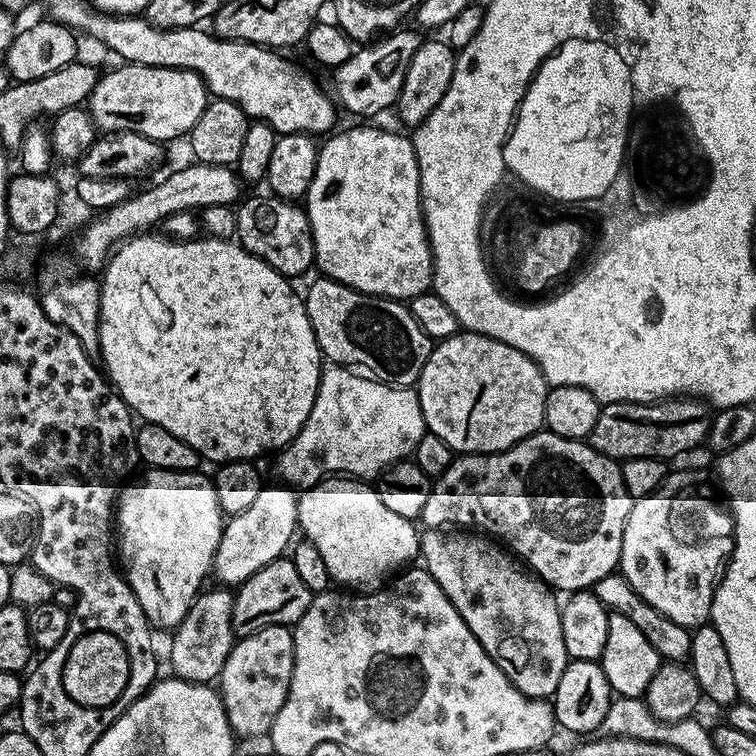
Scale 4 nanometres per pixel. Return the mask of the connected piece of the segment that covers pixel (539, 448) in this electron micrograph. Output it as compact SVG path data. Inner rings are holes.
M541 430L504 452L457 455L452 465L435 477L419 523L425 524L423 527L428 530L471 526L507 545L549 588L571 594L591 589L602 578L617 571L622 534L633 503L634 498L622 482L617 461L596 452L584 440L567 440Z

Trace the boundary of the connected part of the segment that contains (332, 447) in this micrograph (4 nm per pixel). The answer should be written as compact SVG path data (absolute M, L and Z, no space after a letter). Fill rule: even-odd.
M328 362L320 369L318 394L302 430L275 457L276 472L293 490L313 488L333 474L376 478L391 464L411 457L425 431L420 394L415 387L383 384L343 364Z

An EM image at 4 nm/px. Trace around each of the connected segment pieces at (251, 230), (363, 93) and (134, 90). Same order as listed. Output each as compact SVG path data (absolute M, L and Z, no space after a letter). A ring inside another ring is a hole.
M273 194L265 195L252 196L248 201L245 199L236 208L238 226L235 239L247 252L262 258L262 262L266 262L274 270L295 278L302 275L308 267L311 269L316 258L307 211L299 203L280 199Z
M396 30L385 35L388 36L385 40L377 39L367 46L357 47L351 58L342 62L342 66L338 66L331 73L331 91L343 111L345 108L356 116L376 116L387 108L389 111L395 105L402 90L402 78L406 78L406 66L410 66L410 58L414 58L414 50L418 50L422 42L419 31L400 31L404 30Z
M141 64L119 65L113 72L108 72L99 77L94 90L88 95L86 107L101 133L133 132L142 134L151 140L167 142L176 140L192 131L194 122L202 118L202 110L207 106L210 93L204 86L204 80L198 74L187 72L181 68L159 68L158 66L142 66Z

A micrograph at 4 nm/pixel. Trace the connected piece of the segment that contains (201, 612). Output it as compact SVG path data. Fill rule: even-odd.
M215 586L207 592L201 591L192 601L186 618L171 633L172 649L168 656L172 659L172 668L181 680L193 680L196 684L215 681L223 670L234 645L232 631L233 593L227 587Z

